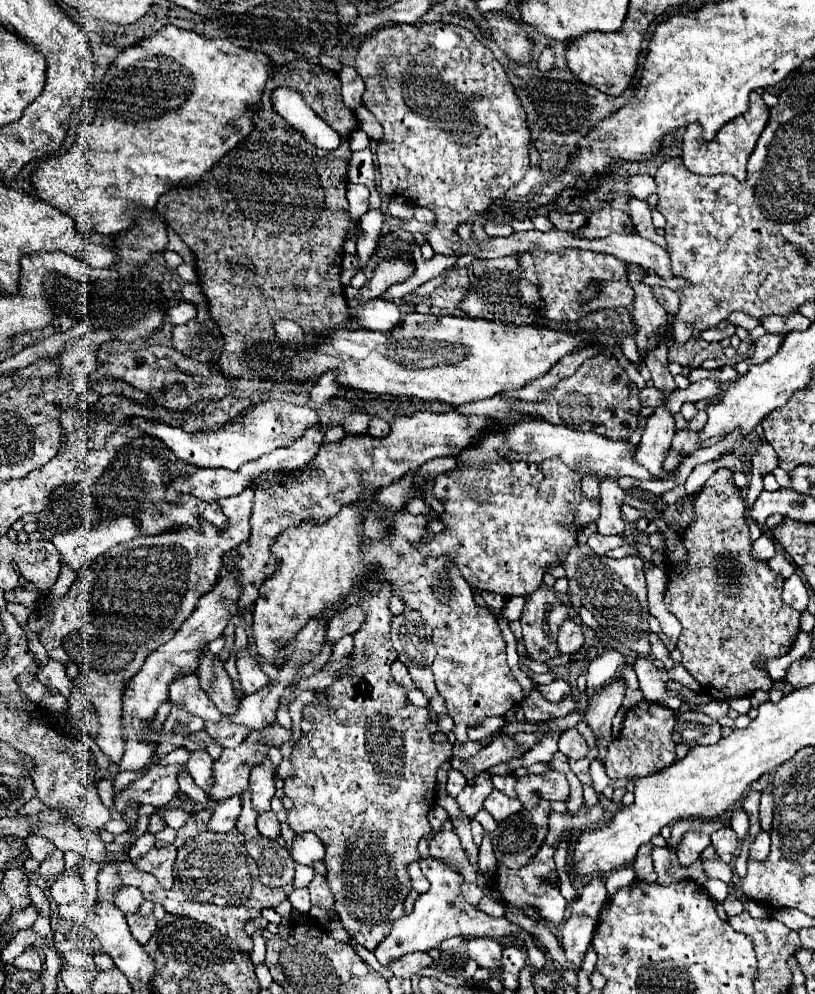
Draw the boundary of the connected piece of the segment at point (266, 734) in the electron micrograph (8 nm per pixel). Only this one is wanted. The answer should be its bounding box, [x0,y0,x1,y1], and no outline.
[211,723,291,801]

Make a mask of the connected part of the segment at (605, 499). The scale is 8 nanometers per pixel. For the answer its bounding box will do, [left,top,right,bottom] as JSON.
[597,481,627,535]

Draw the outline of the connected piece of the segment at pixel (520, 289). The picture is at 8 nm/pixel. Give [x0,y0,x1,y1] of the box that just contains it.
[459,255,543,325]

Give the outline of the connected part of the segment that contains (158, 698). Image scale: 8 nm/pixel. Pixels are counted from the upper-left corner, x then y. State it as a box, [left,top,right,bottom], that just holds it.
[119,569,241,771]

